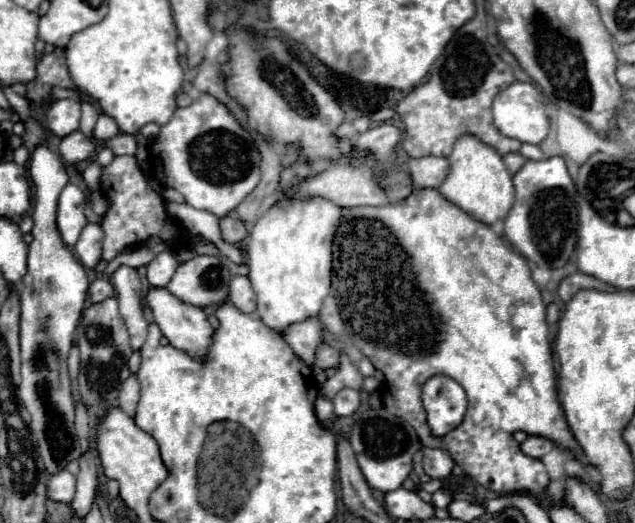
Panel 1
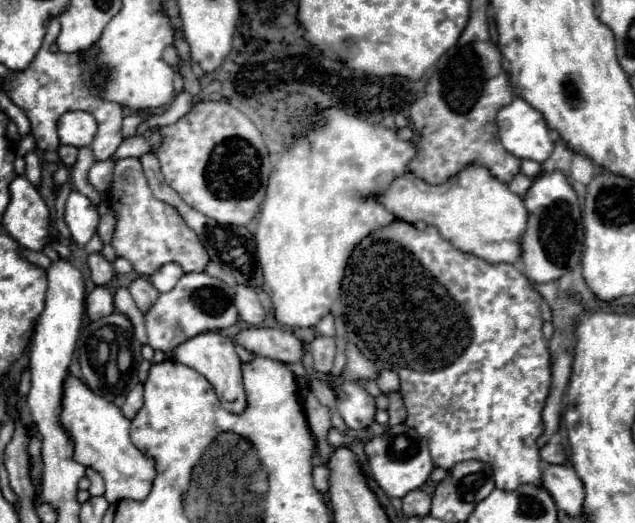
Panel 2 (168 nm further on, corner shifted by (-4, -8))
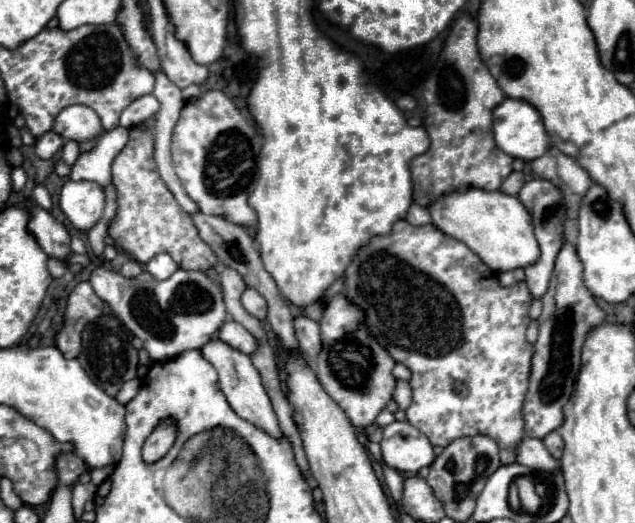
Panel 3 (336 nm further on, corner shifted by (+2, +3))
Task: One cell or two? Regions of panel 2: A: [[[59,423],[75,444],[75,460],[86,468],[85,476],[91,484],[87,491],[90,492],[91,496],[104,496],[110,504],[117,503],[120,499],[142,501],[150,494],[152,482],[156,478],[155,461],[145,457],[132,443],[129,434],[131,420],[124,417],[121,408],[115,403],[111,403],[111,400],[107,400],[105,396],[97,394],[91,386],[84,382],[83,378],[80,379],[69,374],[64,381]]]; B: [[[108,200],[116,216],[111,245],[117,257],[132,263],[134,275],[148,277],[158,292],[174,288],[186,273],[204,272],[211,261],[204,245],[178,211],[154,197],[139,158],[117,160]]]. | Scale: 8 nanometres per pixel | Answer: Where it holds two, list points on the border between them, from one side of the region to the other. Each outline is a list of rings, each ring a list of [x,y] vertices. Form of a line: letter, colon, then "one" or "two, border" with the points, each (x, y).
A: two, border (86, 468), (92, 468), (101, 477), (104, 484), (103, 495)
B: two, border (185, 273), (175, 262), (170, 261), (165, 262), (147, 276)

